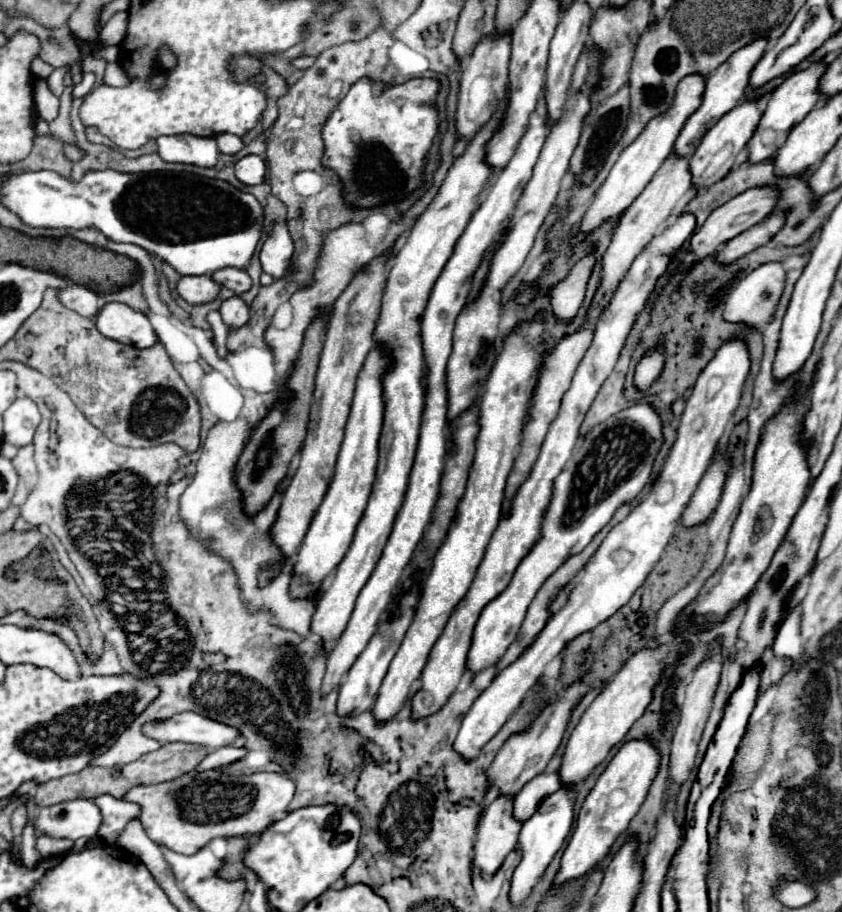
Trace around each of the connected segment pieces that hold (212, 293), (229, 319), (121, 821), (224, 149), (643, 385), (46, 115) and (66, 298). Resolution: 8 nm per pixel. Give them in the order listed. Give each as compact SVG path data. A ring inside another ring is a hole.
M183 277L177 283L177 291L187 303L201 305L217 297L219 283L213 281L211 277Z
M231 297L221 303L221 317L229 327L241 327L249 319L249 309L241 297Z
M103 795L93 801L99 805L101 815L105 817L101 823L101 831L105 831L105 833L113 831L113 835L97 835L97 839L103 845L113 845L117 841L117 837L121 835L121 831L125 829L125 825L129 821L141 817L141 807L137 807L135 803L129 803L125 799L113 799L109 795Z
M221 133L215 137L217 145L219 145L219 151L221 153L227 153L227 155L235 155L237 151L243 149L243 141L237 137L237 135L229 135L229 133Z
M655 345L653 349L647 349L645 355L641 357L641 361L635 367L635 379L633 379L635 389L647 391L657 381L657 377L661 375L663 365L665 365L663 347Z
M43 79L37 81L35 89L33 89L33 99L35 99L35 107L37 113L45 119L45 121L53 121L59 113L59 99L49 91L47 83Z
M69 283L65 289L59 289L57 299L61 301L61 305L69 307L71 311L77 311L83 317L91 317L91 313L97 315L101 309L101 301L91 289L75 283Z

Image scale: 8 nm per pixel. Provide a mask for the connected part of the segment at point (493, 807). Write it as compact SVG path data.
M497 797L479 819L471 869L495 875L503 859L517 847L521 823L513 819L513 799Z

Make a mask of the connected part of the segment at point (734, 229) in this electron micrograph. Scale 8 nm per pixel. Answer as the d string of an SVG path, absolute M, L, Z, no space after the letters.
M757 187L757 189L749 189L743 195L737 195L735 199L727 201L725 205L721 205L719 209L715 209L709 219L703 223L703 227L699 227L691 239L689 239L689 249L695 257L695 261L703 261L705 257L713 255L717 251L719 243L725 243L733 237L737 237L739 233L747 231L749 227L757 225L759 221L763 221L773 209L775 209L775 201L777 201L777 189L771 187Z

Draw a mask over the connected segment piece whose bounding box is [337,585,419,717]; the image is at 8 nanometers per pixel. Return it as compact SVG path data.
M415 585L411 589L411 593L407 593L403 599L401 599L401 615L397 619L389 619L389 613L385 613L383 621L379 623L379 629L377 633L371 637L369 645L365 647L365 651L357 657L357 661L353 663L353 667L347 671L347 675L343 677L341 681L341 687L339 687L339 699L337 699L337 715L339 717L347 717L347 715L361 715L363 711L369 711L369 707L375 703L375 695L377 695L377 689L389 669L389 663L393 659L393 655L397 653L401 641L403 641L403 635L407 631L407 627L411 625L411 619L413 619L413 613L415 613L415 605L419 601L419 587Z

